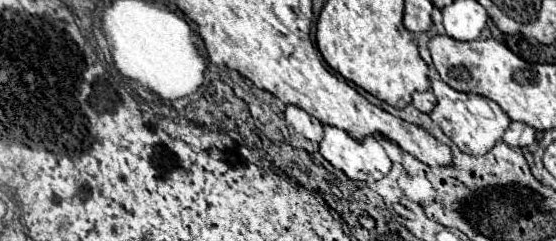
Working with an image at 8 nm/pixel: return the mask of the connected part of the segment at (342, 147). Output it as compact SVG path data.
M326 125L324 127L324 139L320 143L320 155L338 171L342 171L346 177L350 177L352 181L364 181L364 183L374 183L374 181L380 181L382 177L386 177L392 169L392 161L390 157L386 155L386 151L382 149L382 145L368 137L364 141L356 141L352 139L346 131L342 129L336 129L336 127L330 127Z

